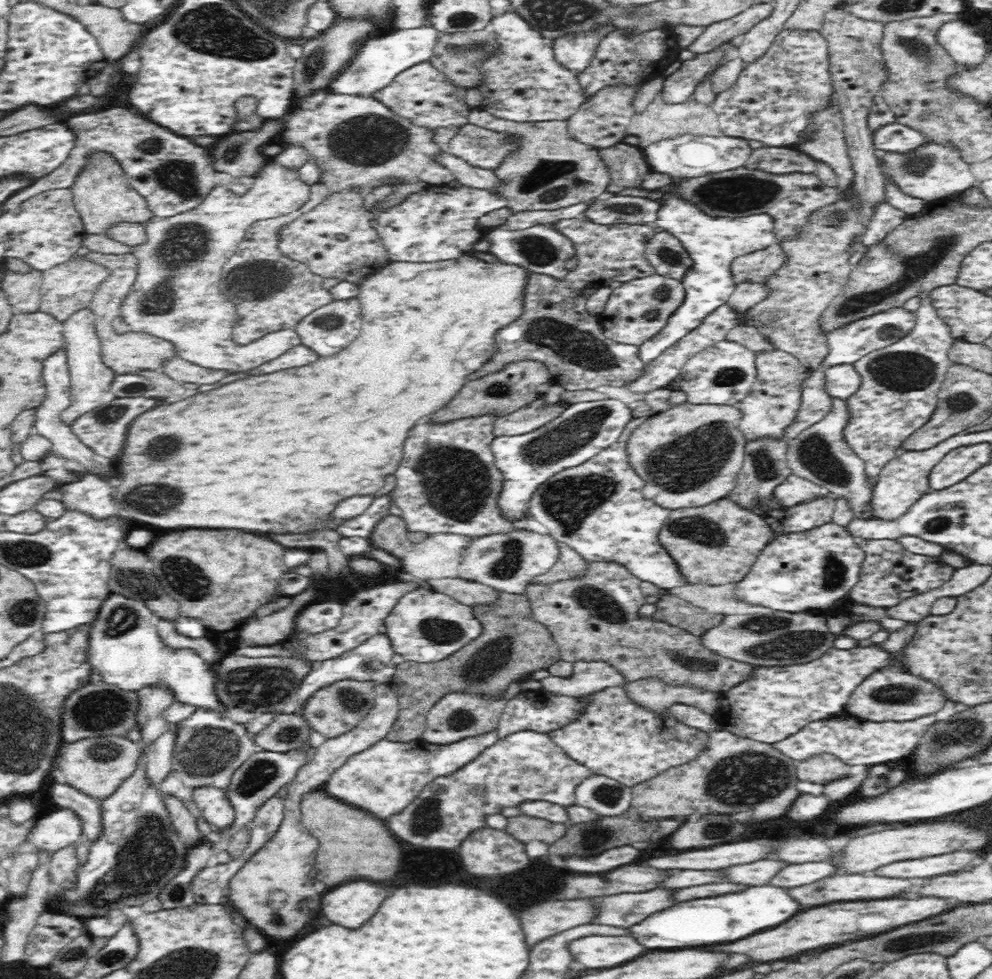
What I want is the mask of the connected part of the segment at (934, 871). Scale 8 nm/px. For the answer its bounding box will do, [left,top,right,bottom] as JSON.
[874,852,976,878]

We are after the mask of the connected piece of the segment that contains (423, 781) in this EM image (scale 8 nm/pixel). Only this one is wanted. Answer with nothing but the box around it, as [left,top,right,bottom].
[322,729,498,818]

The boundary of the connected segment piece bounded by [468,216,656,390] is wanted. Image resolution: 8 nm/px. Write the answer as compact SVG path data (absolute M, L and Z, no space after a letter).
M585 216L564 219L554 223L556 229L562 231L573 243L578 264L563 280L556 280L545 274L528 272L523 290L523 307L521 315L496 332L494 352L476 372L468 374L468 380L477 379L492 371L500 370L507 362L518 359L538 359L544 362L550 371L551 384L558 384L566 390L594 390L604 384L623 386L634 380L642 371L644 361L640 357L638 345L620 344L603 333L599 317L591 315L585 309L585 299L582 291L590 287L606 287L610 282L628 282L635 278L646 278L656 274L656 269L646 260L645 249L656 230L648 224L594 224Z

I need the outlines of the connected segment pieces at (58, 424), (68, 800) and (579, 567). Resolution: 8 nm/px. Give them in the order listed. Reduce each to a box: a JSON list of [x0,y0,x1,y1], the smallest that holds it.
[[33,349,118,477],[48,782,101,842],[530,543,586,583]]

